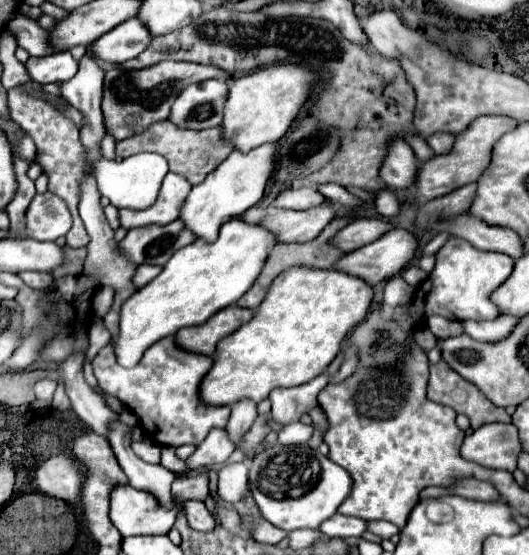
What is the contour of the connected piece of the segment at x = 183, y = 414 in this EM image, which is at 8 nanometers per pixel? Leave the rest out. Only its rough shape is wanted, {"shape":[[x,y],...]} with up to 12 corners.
{"shape":[[173,336],[131,370],[105,346],[101,390],[139,416],[161,446],[197,446],[231,408],[199,402],[211,358]]}

